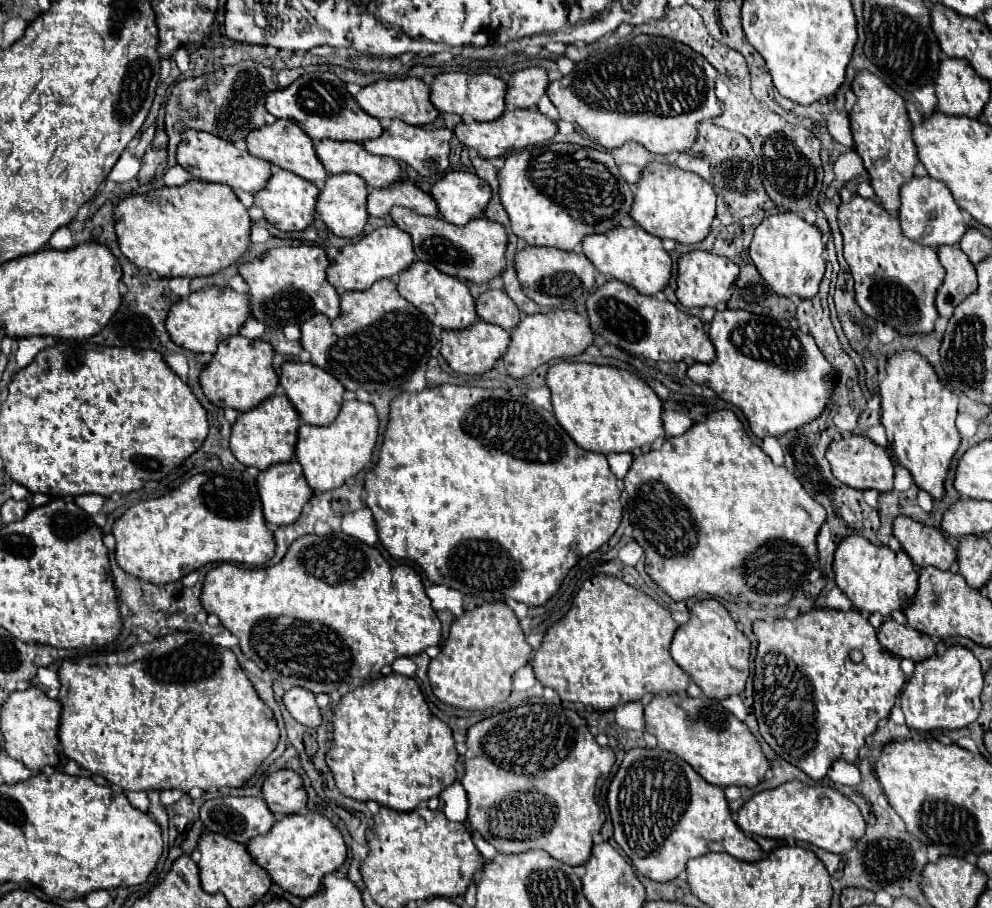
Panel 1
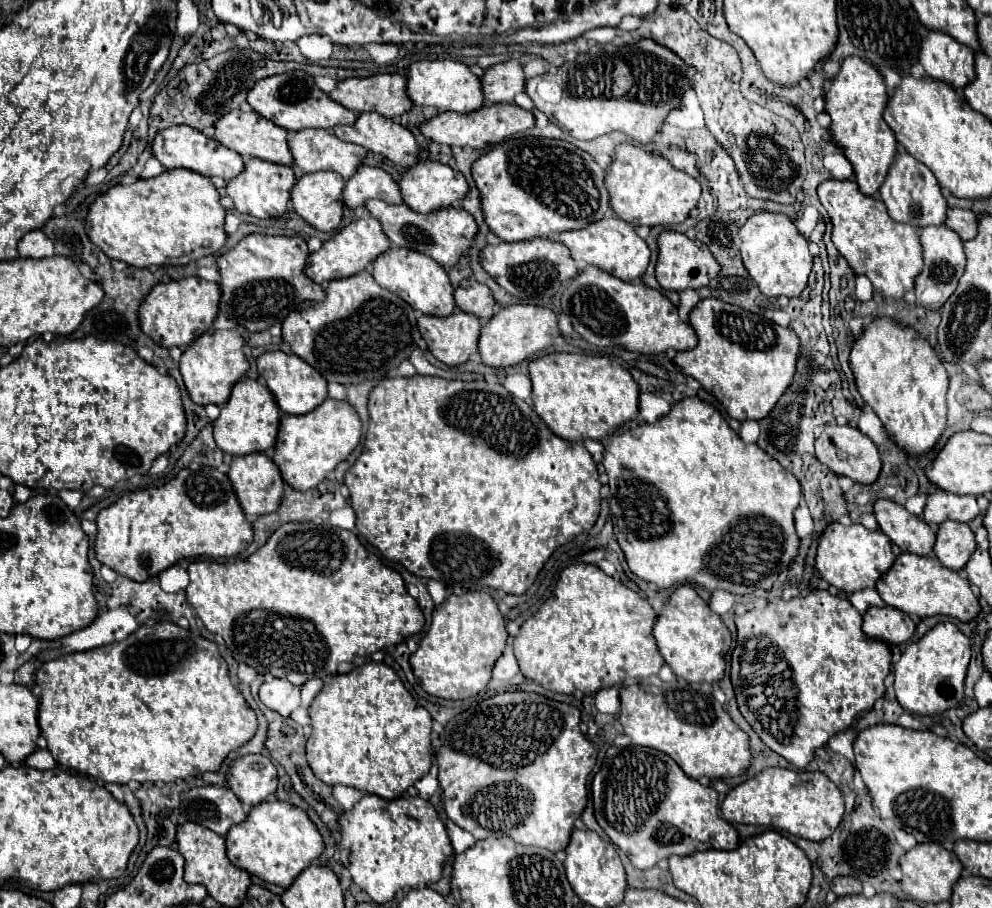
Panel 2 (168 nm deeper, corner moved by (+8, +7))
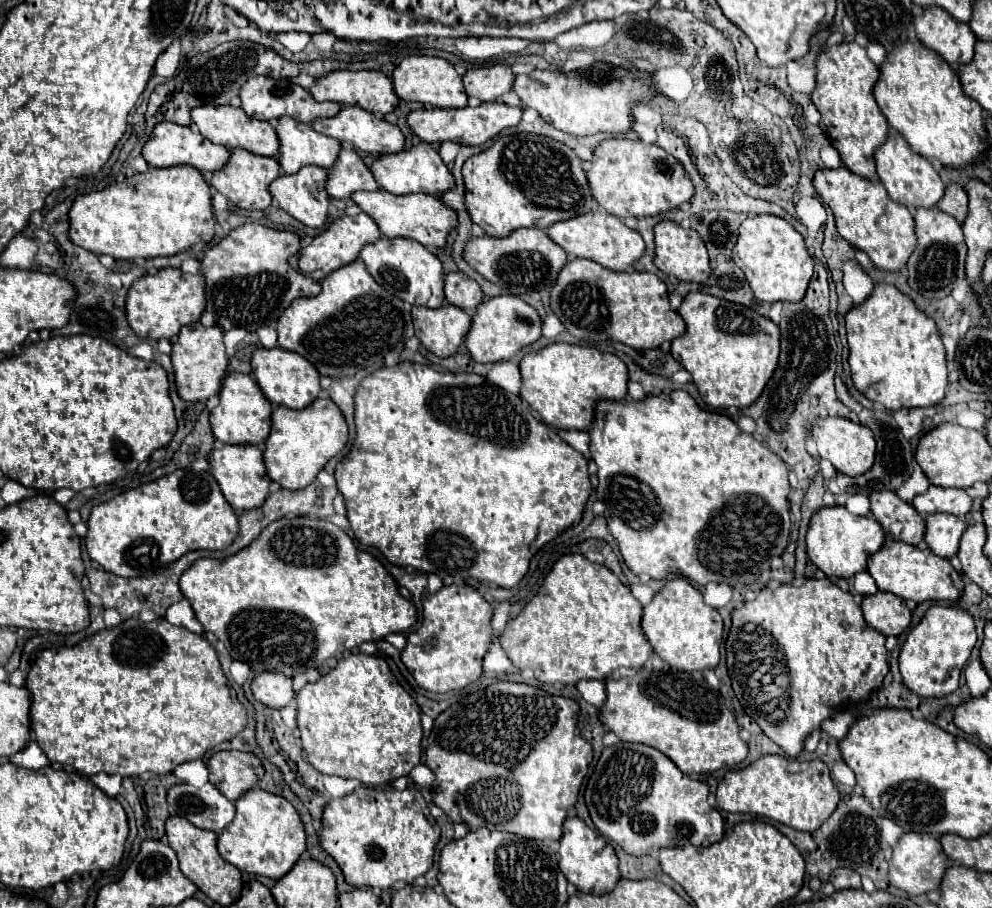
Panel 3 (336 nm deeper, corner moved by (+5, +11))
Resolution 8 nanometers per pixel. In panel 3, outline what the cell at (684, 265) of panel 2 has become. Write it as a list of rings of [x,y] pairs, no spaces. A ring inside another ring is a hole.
[[[659,222],[655,226],[655,266],[667,274],[675,276],[677,280],[685,282],[707,282],[711,276],[711,266],[709,266],[709,254],[705,248],[703,238],[695,230],[685,230],[675,222]]]

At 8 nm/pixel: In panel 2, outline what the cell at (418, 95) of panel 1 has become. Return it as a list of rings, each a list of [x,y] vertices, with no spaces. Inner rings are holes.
[[[400,74],[346,78],[328,96],[358,114],[374,110],[386,118],[398,118],[412,108],[406,94],[406,78]]]

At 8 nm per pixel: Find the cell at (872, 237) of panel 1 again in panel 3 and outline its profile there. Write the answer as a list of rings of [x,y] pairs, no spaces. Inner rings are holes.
[[[845,166],[837,170],[817,170],[813,186],[819,192],[821,200],[833,210],[837,232],[857,250],[863,250],[871,262],[885,272],[901,272],[907,266],[909,256],[917,248],[915,220],[905,206],[897,206],[889,200],[887,190],[881,182],[871,182],[855,176]]]

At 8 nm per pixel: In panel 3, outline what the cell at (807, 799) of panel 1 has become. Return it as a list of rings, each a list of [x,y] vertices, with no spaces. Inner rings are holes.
[[[775,754],[763,756],[743,770],[727,772],[715,794],[719,810],[765,816],[803,832],[821,828],[821,824],[835,812],[839,798],[839,790],[833,784],[825,762],[797,762],[795,758]]]

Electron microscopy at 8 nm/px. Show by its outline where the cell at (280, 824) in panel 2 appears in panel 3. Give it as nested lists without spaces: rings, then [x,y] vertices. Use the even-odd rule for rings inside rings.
[[[251,788],[235,802],[237,816],[225,832],[217,838],[217,848],[223,860],[237,866],[241,872],[267,876],[273,880],[283,878],[307,850],[307,834],[299,812],[281,796]]]

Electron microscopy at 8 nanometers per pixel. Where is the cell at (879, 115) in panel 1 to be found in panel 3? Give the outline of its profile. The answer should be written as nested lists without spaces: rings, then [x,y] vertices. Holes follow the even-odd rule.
[[[857,42],[825,46],[817,56],[817,88],[811,98],[821,112],[821,128],[833,146],[839,150],[845,168],[861,178],[875,178],[875,150],[887,140],[889,124],[881,114],[873,88],[879,78],[879,68],[867,58],[865,48]]]

